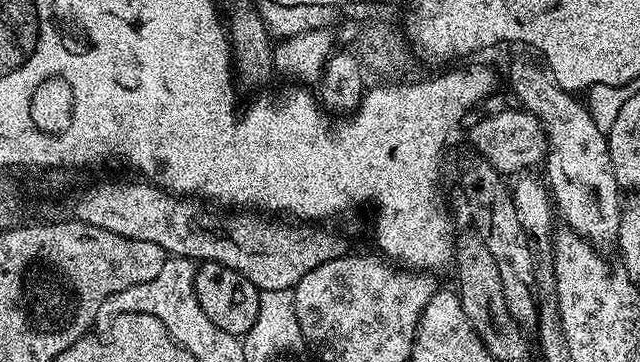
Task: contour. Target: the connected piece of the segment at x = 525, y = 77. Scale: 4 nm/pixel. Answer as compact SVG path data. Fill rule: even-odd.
M516 57L508 65L508 73L512 76L512 93L519 104L529 113L540 119L544 134L547 135L548 154L544 160L546 167L546 181L555 203L557 212L564 217L573 232L595 246L612 246L617 242L620 233L622 215L622 190L613 173L613 163L610 160L608 136L605 130L598 127L589 111L576 99L569 90L560 88L551 76L539 64L527 61L524 57Z

